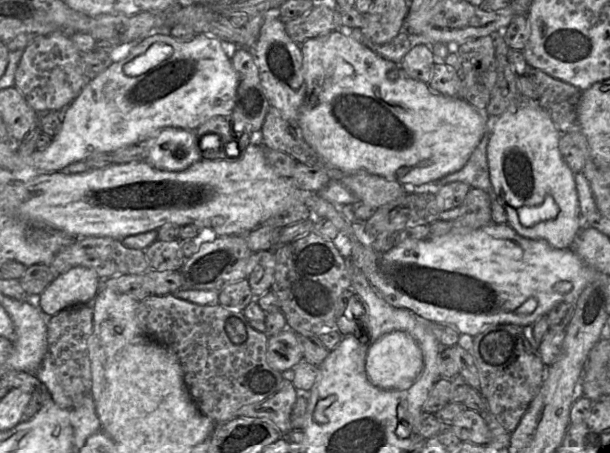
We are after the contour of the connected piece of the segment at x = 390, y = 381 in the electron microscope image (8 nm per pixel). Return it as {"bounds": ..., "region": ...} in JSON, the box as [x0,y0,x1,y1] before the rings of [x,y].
{"bounds":[365,331,421,388],"region":[[[403,331],[387,333],[368,345],[365,371],[375,386],[401,388],[415,380],[421,368],[421,350],[412,337]]]}

